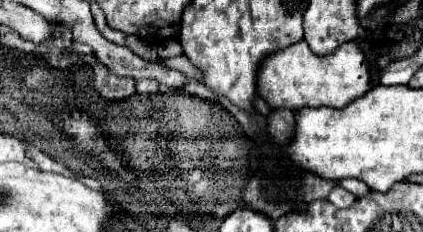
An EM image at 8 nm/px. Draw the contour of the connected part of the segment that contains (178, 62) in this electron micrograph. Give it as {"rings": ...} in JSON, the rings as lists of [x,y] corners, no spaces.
{"rings":[[[185,55],[169,58],[167,61],[159,60],[158,62],[163,64],[166,64],[167,62],[168,68],[181,71],[186,76],[191,77],[198,82],[202,79],[202,74],[199,69],[197,69]]]}

